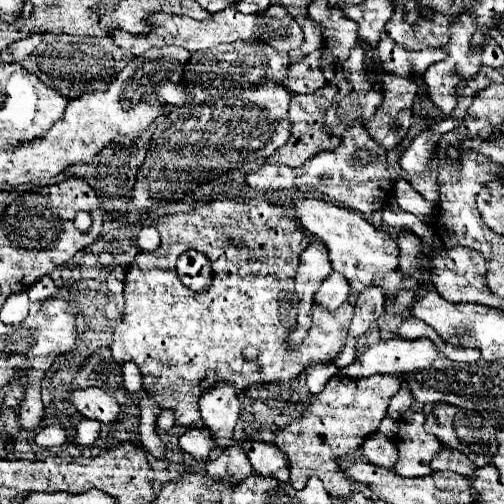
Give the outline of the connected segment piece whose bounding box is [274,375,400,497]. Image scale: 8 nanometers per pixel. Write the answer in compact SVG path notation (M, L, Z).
M372 375L372 377L366 377L366 379L348 379L348 377L332 377L328 383L326 383L326 389L318 395L310 395L310 409L308 413L304 413L300 419L294 419L290 425L278 429L276 433L276 439L274 443L280 445L286 453L288 453L288 459L290 459L290 481L296 489L302 489L306 485L306 481L316 475L318 479L324 481L324 489L334 495L334 497L346 497L350 493L350 483L346 481L344 473L340 473L338 465L336 465L336 459L348 451L354 451L358 449L364 439L372 433L378 431L378 425L380 421L386 417L386 407L388 407L388 401L390 397L400 389L400 381L398 377L386 377L386 375Z

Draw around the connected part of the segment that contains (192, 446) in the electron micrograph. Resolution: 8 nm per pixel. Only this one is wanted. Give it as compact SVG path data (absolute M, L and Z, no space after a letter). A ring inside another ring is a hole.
M190 427L188 431L184 431L180 435L178 443L180 443L180 447L184 451L192 453L192 457L196 461L204 461L210 451L218 449L214 435L208 429L204 429L204 427Z

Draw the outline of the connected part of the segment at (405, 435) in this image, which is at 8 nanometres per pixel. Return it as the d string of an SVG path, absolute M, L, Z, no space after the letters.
M422 411L404 415L398 421L398 461L392 471L400 477L426 477L432 473L430 461L442 445L436 435L424 429L424 423L426 415Z

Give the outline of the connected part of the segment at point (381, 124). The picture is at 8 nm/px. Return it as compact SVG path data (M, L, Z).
M394 73L384 77L384 101L376 117L364 127L368 135L384 149L394 149L412 123L410 105L418 99L418 85L414 79L404 79Z

